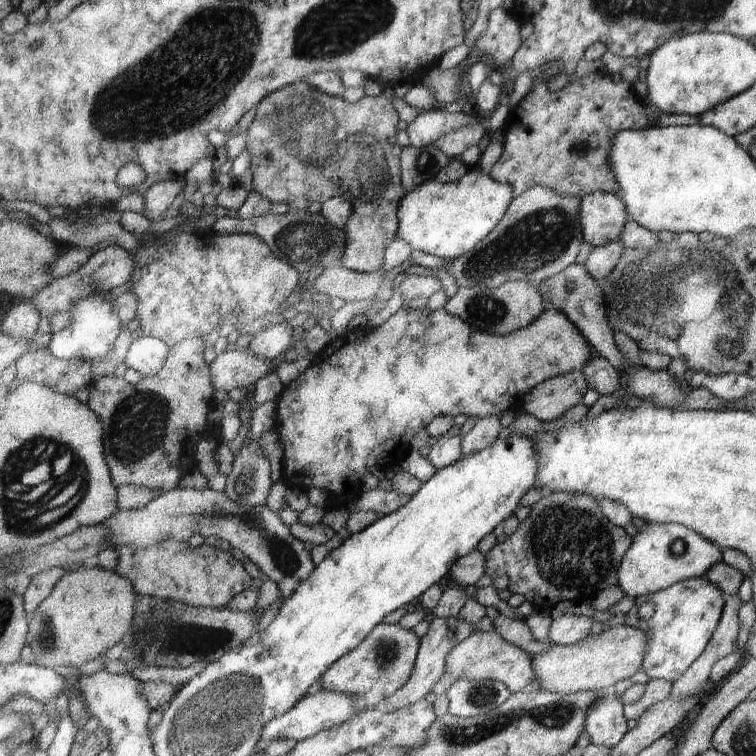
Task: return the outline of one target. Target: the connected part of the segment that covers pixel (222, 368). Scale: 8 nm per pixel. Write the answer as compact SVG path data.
M250 346L239 351L227 351L211 363L213 386L215 390L220 386L226 391L245 388L254 385L257 380L265 378L277 368L273 360L259 356Z

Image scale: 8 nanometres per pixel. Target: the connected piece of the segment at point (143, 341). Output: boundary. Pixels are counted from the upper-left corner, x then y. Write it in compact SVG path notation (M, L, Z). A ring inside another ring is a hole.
M142 336L133 341L124 363L144 377L157 376L165 368L169 352L170 346L164 340L154 336Z

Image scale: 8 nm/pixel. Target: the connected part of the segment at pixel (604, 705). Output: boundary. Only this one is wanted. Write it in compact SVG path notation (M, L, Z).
M602 693L593 704L589 704L583 730L591 744L614 747L627 732L625 722L619 699L611 693Z

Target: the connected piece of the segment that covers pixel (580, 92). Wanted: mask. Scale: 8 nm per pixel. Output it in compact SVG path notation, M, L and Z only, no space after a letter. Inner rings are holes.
M605 70L581 78L572 77L570 81L555 92L547 91L543 79L534 79L533 86L508 113L507 123L502 132L502 153L493 164L490 175L493 180L512 187L512 198L517 198L532 186L553 189L559 196L578 198L592 192L604 192L617 195L617 182L608 163L609 148L613 134L621 130L641 130L653 127L653 120L659 110L646 99L638 98L632 90L632 84L619 80L614 82Z

